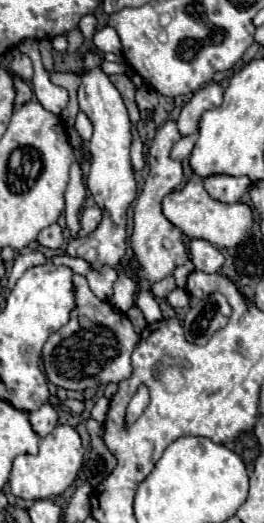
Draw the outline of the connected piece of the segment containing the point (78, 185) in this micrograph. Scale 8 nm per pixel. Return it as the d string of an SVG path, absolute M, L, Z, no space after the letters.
M77 159L71 165L71 179L65 191L65 217L67 217L67 227L71 229L73 237L77 237L77 231L79 231L79 211L83 207L83 199L85 199L83 161Z

